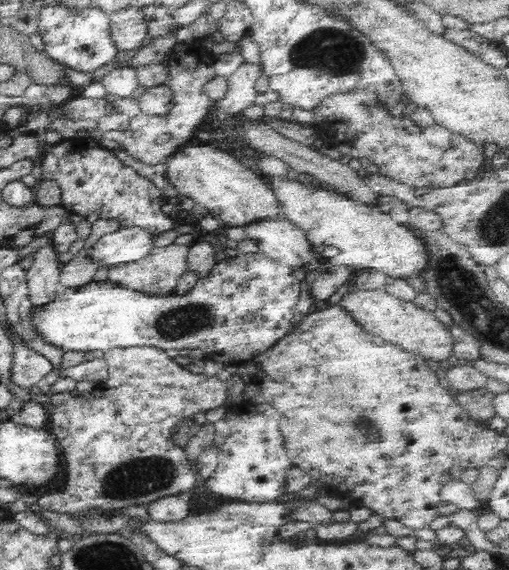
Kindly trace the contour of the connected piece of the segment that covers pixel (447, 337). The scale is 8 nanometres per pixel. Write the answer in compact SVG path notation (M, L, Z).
M354 289L337 302L351 318L372 336L378 336L388 343L397 345L404 351L416 353L436 365L439 361L449 359L451 355L451 335L449 328L434 316L433 312L416 307L408 302L390 295L384 290Z

